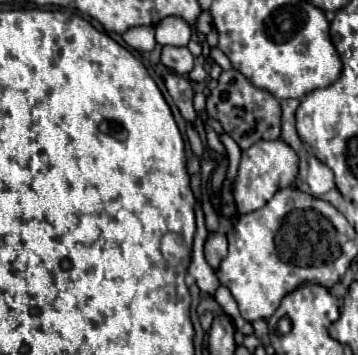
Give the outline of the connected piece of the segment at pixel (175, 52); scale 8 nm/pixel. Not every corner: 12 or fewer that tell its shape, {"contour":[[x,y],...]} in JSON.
{"contour":[[163,46],[161,62],[187,76],[193,70],[189,48]]}

